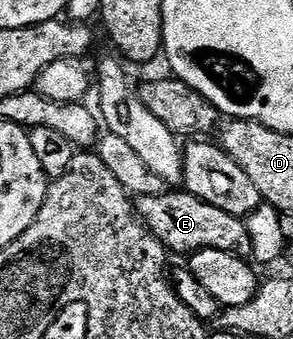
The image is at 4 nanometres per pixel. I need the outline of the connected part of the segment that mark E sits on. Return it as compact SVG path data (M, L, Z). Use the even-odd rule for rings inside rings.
M169 189L164 194L154 197L139 197L135 200L134 206L137 215L144 220L145 227L150 229L150 233L154 237L158 237L158 241L168 248L169 252L188 251L187 253L195 253L206 249L218 249L219 251L231 251L239 255L241 259L252 259L252 242L247 222L241 216L226 213L226 209L218 209L198 197L189 195L183 189Z

